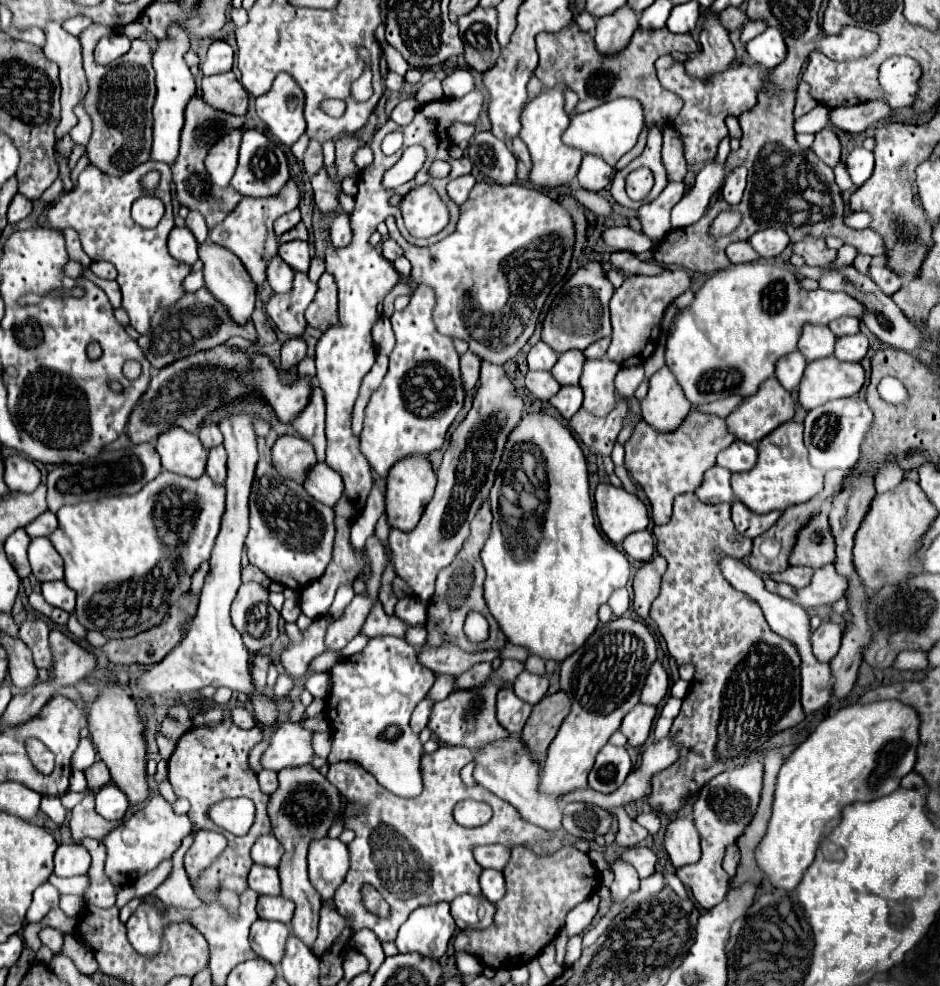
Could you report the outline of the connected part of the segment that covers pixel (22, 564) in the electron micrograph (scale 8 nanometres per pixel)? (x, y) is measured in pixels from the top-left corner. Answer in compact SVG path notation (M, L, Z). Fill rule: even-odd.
M24 528L12 532L6 540L6 554L8 554L8 560L10 564L14 564L14 570L18 572L20 578L26 578L30 576L30 564L28 564L28 556L26 556L26 550L28 550L28 544L30 544L30 536L24 532Z

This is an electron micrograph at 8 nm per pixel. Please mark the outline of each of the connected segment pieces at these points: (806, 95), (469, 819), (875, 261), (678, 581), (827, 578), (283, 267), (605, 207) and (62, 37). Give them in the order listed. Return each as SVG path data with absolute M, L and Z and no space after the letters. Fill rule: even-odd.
M802 80L800 84L798 84L798 90L796 90L796 108L794 108L794 118L800 118L800 116L804 116L806 112L810 112L818 102L810 96L810 92L808 92L808 84Z
M466 800L466 802L456 804L454 818L462 826L482 826L492 818L492 808L484 802Z
M882 256L872 258L872 262L870 262L870 278L878 284L878 288L884 294L894 294L902 286L902 280L896 278L896 274L882 264Z
M680 494L674 498L672 520L664 526L656 526L654 534L658 538L656 550L668 560L668 570L662 576L660 594L652 604L650 618L658 624L668 652L680 666L692 663L696 666L694 680L680 714L670 728L670 740L680 746L680 756L676 764L660 770L652 776L652 794L648 804L656 812L678 812L684 808L686 800L692 796L692 788L702 788L714 776L742 766L746 758L766 744L774 734L794 728L806 716L800 704L800 656L792 642L778 636L766 622L760 606L748 600L742 592L724 580L718 560L734 556L738 560L752 552L752 538L736 532L730 520L730 504L702 504L694 494Z
M832 562L832 564L826 564L814 572L810 586L798 592L798 602L804 608L832 604L846 592L846 588L848 588L848 578L840 576Z
M274 256L272 262L268 264L268 284L272 286L272 290L276 294L284 294L284 292L290 292L292 290L292 280L294 280L294 270L280 258L280 256Z
M577 179L573 180L567 187L572 190L573 196L578 198L578 202L582 202L582 204L584 204L588 210L592 210L594 214L600 214L600 216L612 216L612 214L614 214L612 206L608 204L606 198L602 198L600 194L582 190Z
M48 24L44 28L46 32L46 46L44 46L44 54L48 60L56 62L58 68L60 68L60 84L62 84L62 118L60 118L60 124L56 128L56 140L60 140L62 136L66 136L76 124L78 124L78 118L74 114L74 106L80 104L88 92L88 82L86 82L86 76L84 76L84 68L82 68L82 46L80 46L80 40L72 34L68 34L60 24Z

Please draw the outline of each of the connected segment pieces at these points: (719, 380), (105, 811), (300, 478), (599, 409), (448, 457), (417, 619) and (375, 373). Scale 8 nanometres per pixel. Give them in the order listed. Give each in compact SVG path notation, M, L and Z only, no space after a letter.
M762 260L732 264L726 270L714 272L696 292L694 302L674 316L670 326L672 332L668 334L666 342L666 366L676 376L684 396L692 402L694 408L732 394L752 396L764 380L774 376L776 360L796 350L796 342L804 324L826 326L840 316L854 316L862 320L864 304L844 292L808 292L800 288L796 276L784 266L764 264Z
M106 784L96 794L96 812L106 820L122 820L130 802L116 784Z
M286 434L272 446L272 464L280 476L302 484L310 468L316 464L316 454L312 444L294 434Z
M602 358L586 360L580 386L584 390L584 408L594 416L608 416L616 408L616 388L614 378L620 370L620 364Z
M482 362L480 380L482 386L478 388L474 406L464 422L454 430L442 464L436 470L438 486L418 526L410 532L402 532L396 528L390 530L388 544L392 550L396 574L404 578L410 584L412 592L424 602L432 598L436 574L452 562L452 558L468 538L472 516L488 498L488 492L494 484L506 438L522 418L522 398L514 392L514 386L506 378L502 366Z
M414 597L400 599L398 604L396 604L394 614L396 614L400 620L408 622L410 626L416 626L416 624L424 624L424 622L426 622L426 606Z
M378 354L378 360L374 362L372 370L366 374L364 382L362 382L362 388L360 388L360 396L356 400L356 406L354 406L354 422L352 422L352 430L356 432L356 436L360 436L362 432L362 422L364 422L364 408L372 396L372 392L380 386L380 382L384 380L386 376L386 370L388 370L388 356L386 354Z

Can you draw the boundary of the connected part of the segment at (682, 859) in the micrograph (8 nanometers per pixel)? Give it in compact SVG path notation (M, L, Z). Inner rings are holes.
M686 816L670 822L664 846L674 868L682 868L700 860L700 836L692 820Z

